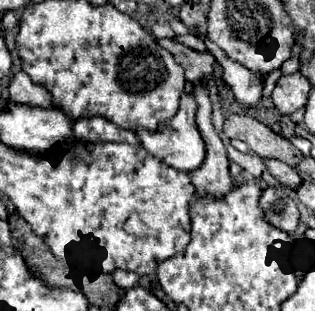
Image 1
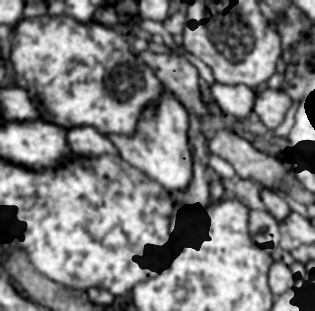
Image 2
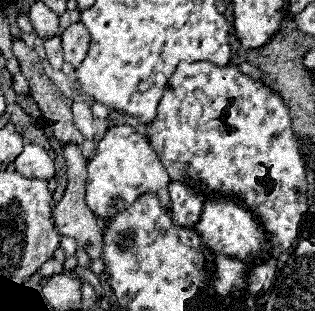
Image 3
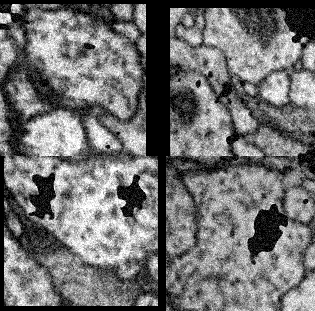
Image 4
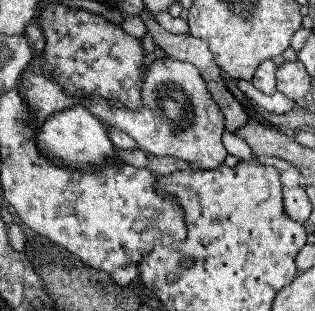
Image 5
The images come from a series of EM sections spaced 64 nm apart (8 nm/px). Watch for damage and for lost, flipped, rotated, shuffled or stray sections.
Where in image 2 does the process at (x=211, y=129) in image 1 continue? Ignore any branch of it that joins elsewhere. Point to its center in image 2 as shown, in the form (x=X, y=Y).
(x=198, y=196)

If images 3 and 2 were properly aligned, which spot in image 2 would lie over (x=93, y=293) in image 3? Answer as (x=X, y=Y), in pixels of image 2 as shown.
(x=127, y=20)

